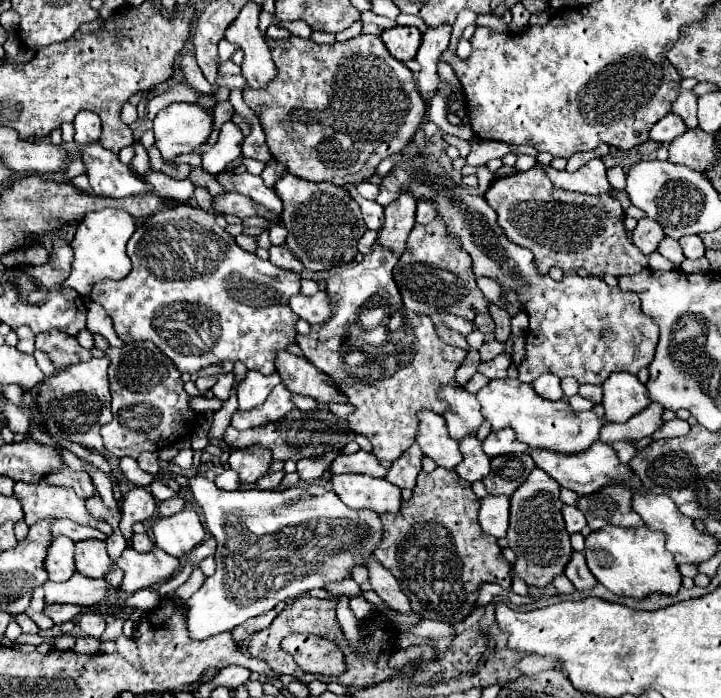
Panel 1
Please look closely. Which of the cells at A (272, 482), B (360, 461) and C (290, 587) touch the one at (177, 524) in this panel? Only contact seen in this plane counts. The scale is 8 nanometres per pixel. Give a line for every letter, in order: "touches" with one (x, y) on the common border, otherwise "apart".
A: apart
B: apart
C: touches (203, 523)

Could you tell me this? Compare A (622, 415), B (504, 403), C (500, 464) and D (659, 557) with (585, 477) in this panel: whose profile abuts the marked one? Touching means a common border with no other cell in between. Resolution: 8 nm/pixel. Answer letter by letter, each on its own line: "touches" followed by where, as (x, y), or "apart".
A: apart
B: touches (563, 453)
C: touches (532, 458)
D: apart

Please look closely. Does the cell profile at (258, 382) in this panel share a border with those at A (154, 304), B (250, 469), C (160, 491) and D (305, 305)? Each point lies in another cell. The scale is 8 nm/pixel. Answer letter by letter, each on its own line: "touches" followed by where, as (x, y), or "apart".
A: touches (262, 373)
B: apart
C: apart
D: apart

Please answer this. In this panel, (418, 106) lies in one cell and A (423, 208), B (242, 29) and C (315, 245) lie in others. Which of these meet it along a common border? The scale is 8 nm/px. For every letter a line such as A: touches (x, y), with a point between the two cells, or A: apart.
A: apart
B: touches (274, 66)
C: touches (316, 181)

